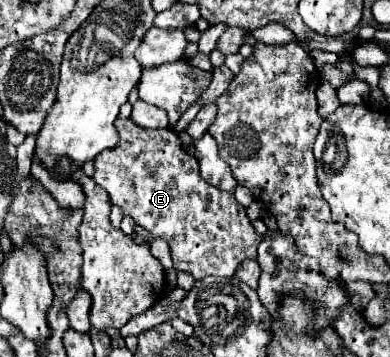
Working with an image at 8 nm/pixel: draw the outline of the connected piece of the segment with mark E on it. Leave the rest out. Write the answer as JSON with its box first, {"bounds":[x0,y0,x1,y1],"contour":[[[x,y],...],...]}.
{"bounds":[93,118,263,280],"contour":[[[119,118],[117,128],[119,146],[115,146],[115,150],[105,150],[103,154],[99,154],[99,158],[95,158],[93,180],[107,190],[111,204],[119,206],[123,214],[131,216],[153,238],[161,238],[169,244],[175,270],[185,270],[193,274],[195,280],[201,280],[209,274],[231,278],[243,260],[257,256],[257,246],[263,236],[255,232],[251,220],[247,218],[247,210],[235,200],[233,194],[211,186],[199,174],[197,158],[189,156],[183,150],[181,140],[173,128],[139,130],[139,126],[131,122],[131,118]]]}

